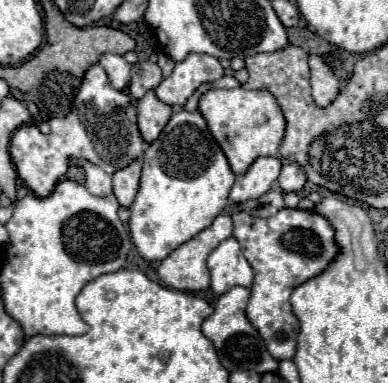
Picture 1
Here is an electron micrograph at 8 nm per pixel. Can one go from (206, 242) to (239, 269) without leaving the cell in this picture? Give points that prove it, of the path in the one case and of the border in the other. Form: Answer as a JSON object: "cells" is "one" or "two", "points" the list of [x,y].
{"cells":"two","points":[[211,289],[211,274],[210,269],[207,265],[208,256],[222,242],[224,242],[224,240],[228,240],[228,238],[233,237]]}

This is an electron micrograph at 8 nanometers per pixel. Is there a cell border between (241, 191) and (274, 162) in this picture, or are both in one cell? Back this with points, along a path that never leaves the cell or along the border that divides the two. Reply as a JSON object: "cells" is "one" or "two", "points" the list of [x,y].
{"cells":"one","points":[[245,193],[249,183]]}

